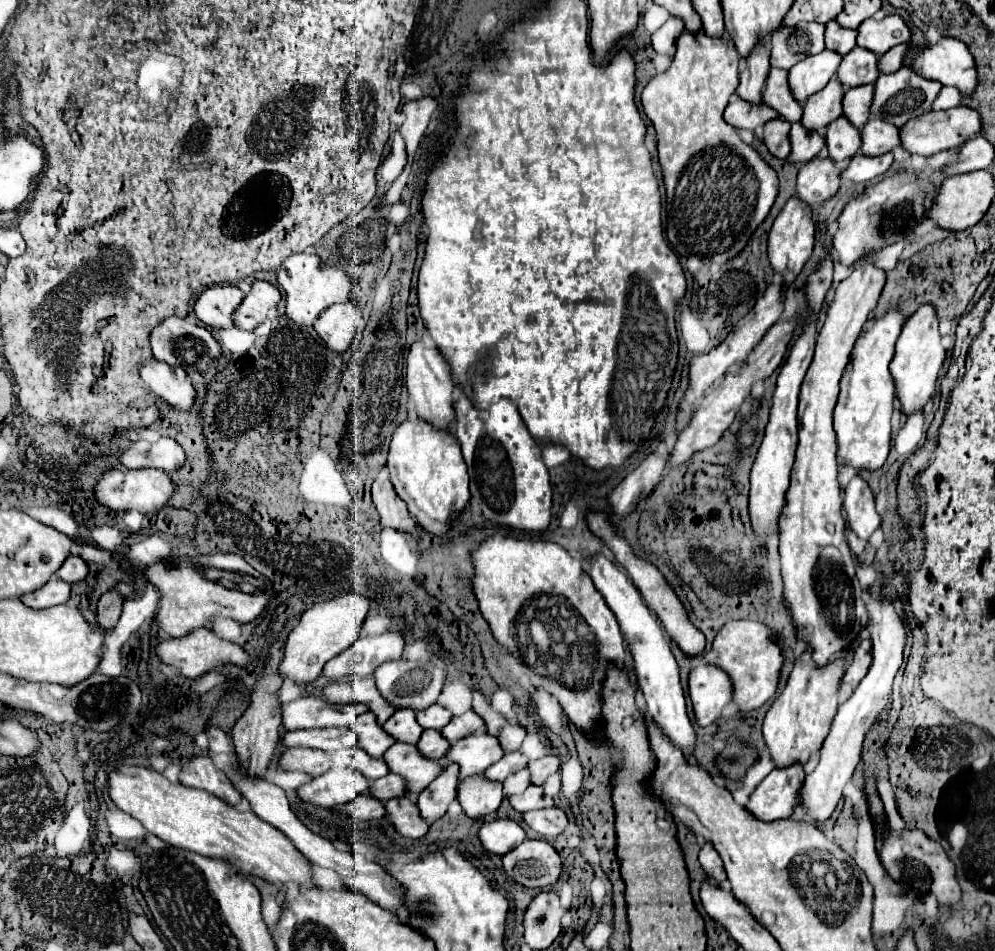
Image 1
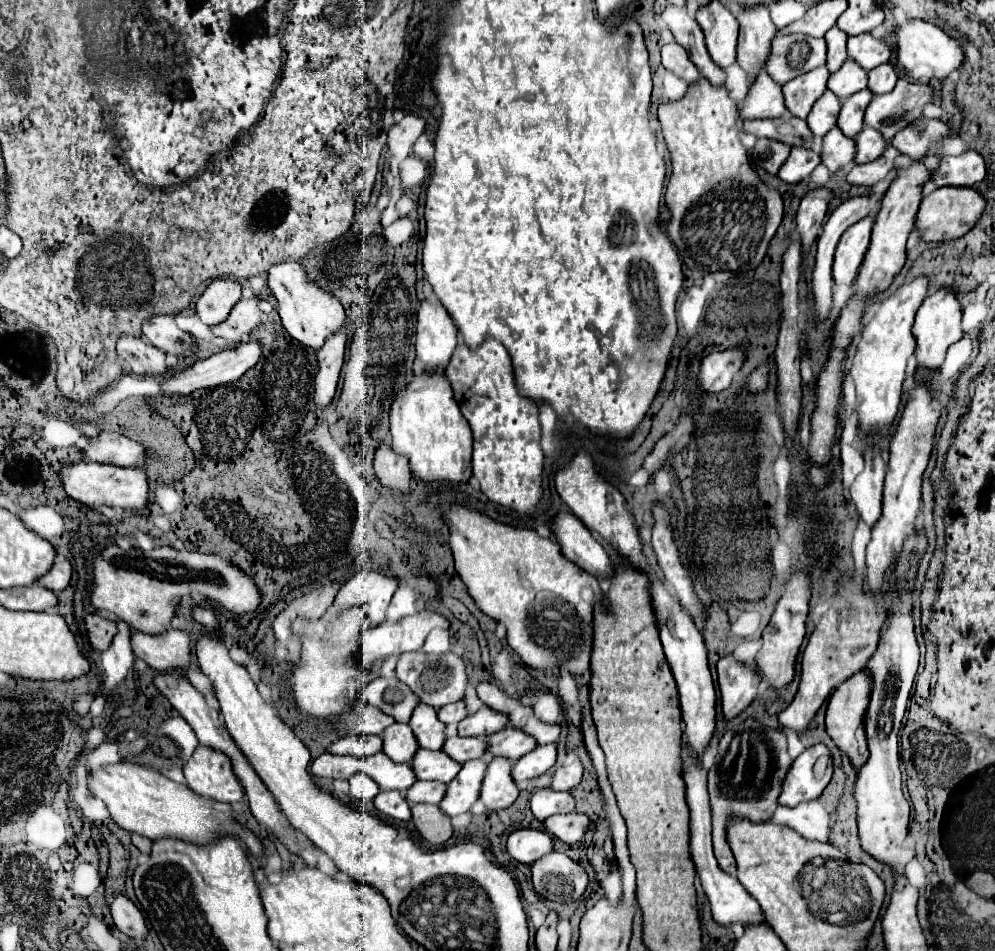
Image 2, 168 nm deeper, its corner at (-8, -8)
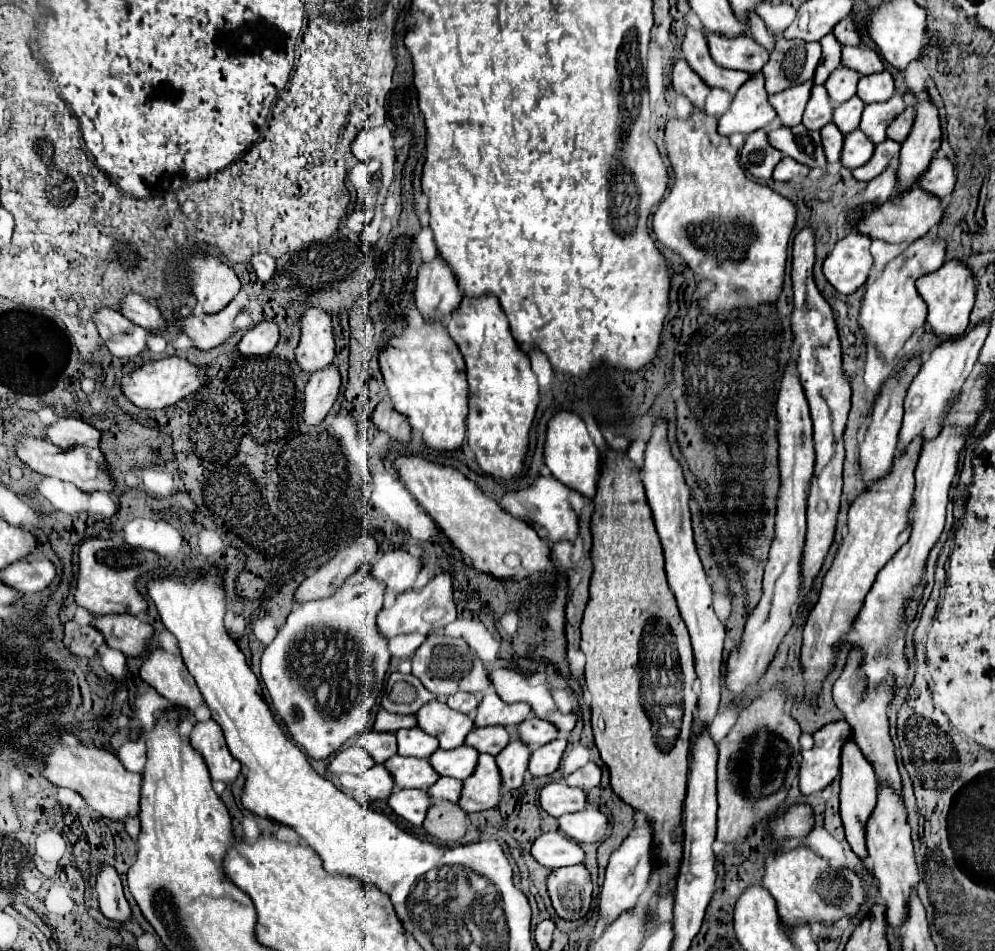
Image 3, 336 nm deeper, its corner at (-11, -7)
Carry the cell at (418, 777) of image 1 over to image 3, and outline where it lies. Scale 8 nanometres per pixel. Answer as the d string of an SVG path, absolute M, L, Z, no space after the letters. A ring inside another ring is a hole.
M462 745L462 747L450 749L450 751L436 749L428 761L438 775L454 777L454 779L462 781L462 779L472 775L472 771L476 767L476 759L478 759L478 751Z

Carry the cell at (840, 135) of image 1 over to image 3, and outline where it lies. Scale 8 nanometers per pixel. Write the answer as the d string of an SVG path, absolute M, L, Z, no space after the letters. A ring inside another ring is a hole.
M828 123L826 127L822 127L820 135L822 135L824 153L826 153L828 163L838 163L842 155L842 147L844 147L844 135L838 131L834 123Z

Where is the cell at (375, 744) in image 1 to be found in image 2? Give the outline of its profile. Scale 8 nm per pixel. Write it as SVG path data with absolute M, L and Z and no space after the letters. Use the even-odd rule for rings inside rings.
M393 724L383 734L383 752L395 762L409 762L419 750L419 742L409 724Z

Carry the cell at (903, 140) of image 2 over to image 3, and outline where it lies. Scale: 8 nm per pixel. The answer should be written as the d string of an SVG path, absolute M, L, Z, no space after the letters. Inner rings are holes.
M908 103L906 111L898 119L894 119L894 123L888 127L888 137L896 143L904 143L908 133L912 131L914 119L916 119L916 107L912 103Z

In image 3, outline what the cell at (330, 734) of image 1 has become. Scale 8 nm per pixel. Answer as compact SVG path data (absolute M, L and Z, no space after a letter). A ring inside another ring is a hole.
M366 731L356 737L356 745L364 747L376 763L384 763L388 757L396 753L396 739L394 733L378 733L378 731Z

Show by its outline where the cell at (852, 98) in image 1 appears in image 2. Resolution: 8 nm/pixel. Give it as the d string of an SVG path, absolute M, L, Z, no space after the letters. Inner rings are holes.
M863 90L863 92L855 92L855 96L849 96L841 104L841 110L837 116L837 126L841 128L841 132L845 136L855 138L857 132L861 132L863 114L865 114L865 108L869 106L871 98L873 98L873 94L869 90Z

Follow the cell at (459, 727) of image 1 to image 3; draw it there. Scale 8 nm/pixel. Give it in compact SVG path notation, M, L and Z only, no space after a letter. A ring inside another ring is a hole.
M494 691L486 693L484 699L478 705L474 727L486 727L486 725L518 725L522 719L530 715L530 707L526 703L514 703L506 705Z

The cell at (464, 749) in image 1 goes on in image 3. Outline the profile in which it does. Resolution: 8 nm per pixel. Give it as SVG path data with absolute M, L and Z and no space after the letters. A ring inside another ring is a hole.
M534 715L526 717L522 723L518 723L514 727L514 737L520 739L522 743L526 743L530 749L538 749L538 747L554 741L556 735L558 735L558 731L556 731L556 727L552 727L552 723L536 719Z

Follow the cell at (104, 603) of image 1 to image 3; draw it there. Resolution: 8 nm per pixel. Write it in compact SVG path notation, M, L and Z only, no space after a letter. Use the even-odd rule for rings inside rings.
M68 621L66 625L64 643L66 647L78 655L78 657L94 657L98 655L98 649L104 645L104 635L92 627L92 625L80 625L78 621Z

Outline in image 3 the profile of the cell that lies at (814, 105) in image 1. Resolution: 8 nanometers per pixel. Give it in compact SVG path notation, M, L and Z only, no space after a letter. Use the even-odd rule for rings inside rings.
M814 85L812 87L812 95L810 95L810 103L806 105L804 111L804 125L810 131L820 131L824 125L828 125L832 121L834 115L834 107L830 103L828 91L824 85Z

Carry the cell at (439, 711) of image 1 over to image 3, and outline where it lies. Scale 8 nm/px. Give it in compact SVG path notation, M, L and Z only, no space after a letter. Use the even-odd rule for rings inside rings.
M460 691L460 693L454 693L454 695L448 697L448 707L454 709L454 711L460 711L464 715L472 715L478 707L478 701L472 693L462 693Z

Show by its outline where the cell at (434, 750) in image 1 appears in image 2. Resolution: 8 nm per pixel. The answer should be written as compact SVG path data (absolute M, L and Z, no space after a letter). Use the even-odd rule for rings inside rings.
M449 734L443 746L443 752L449 754L453 760L457 760L459 764L473 760L473 758L483 758L487 754L487 740L479 740L477 736L467 736L461 738L457 734Z

